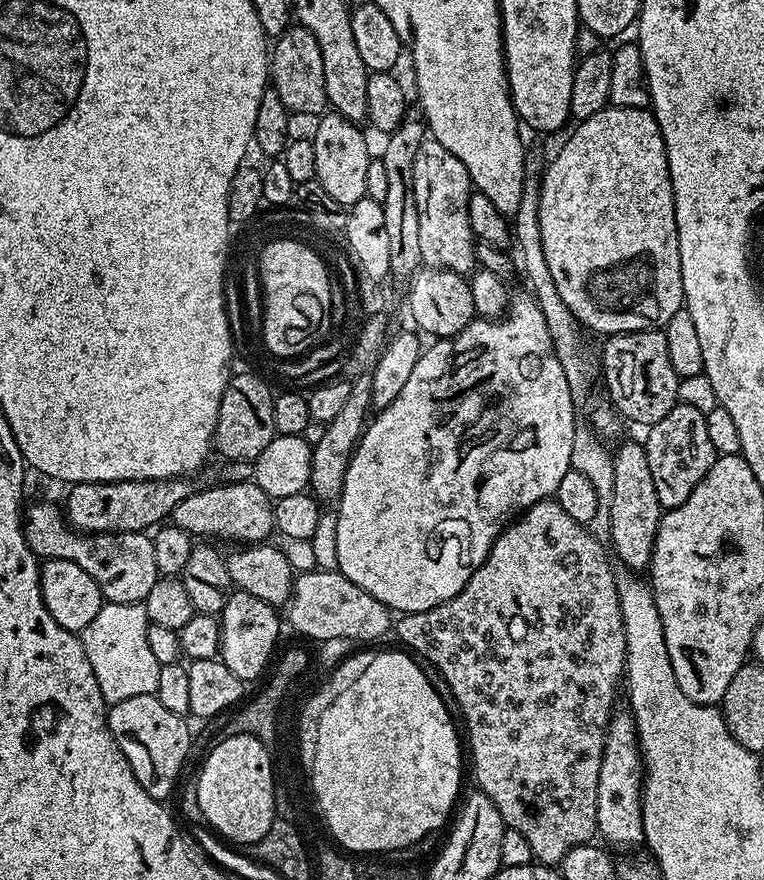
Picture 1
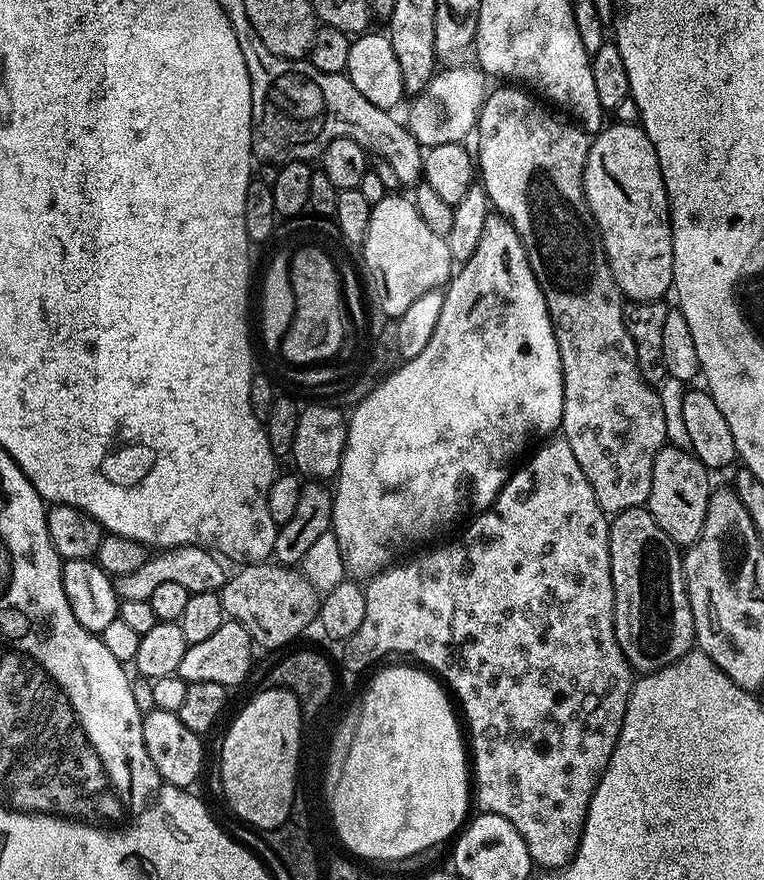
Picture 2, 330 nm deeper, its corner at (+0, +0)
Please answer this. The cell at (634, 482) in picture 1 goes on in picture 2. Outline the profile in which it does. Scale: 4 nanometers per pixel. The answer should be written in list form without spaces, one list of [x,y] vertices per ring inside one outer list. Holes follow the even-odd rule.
[[[644,506],[611,517],[608,549],[616,595],[616,637],[628,664],[640,674],[668,668],[696,644],[681,549]]]

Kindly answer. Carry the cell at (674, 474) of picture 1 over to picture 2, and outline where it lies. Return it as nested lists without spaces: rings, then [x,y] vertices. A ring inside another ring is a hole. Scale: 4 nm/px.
[[[666,446],[656,455],[646,507],[658,526],[662,526],[664,533],[677,546],[691,546],[703,534],[714,484],[708,481],[709,469],[687,447],[672,447]]]

